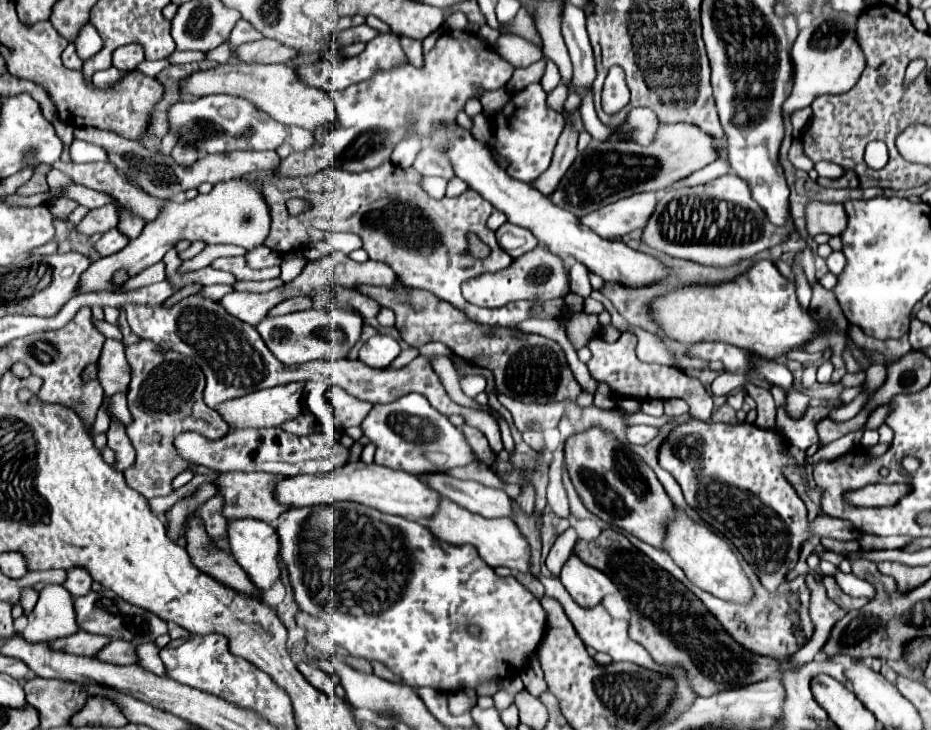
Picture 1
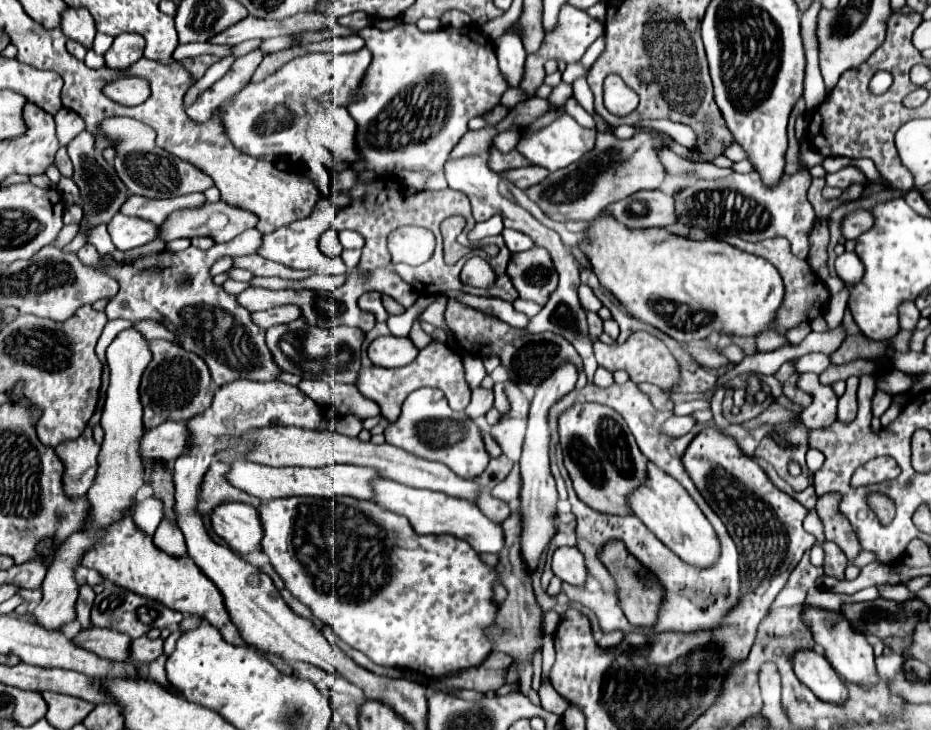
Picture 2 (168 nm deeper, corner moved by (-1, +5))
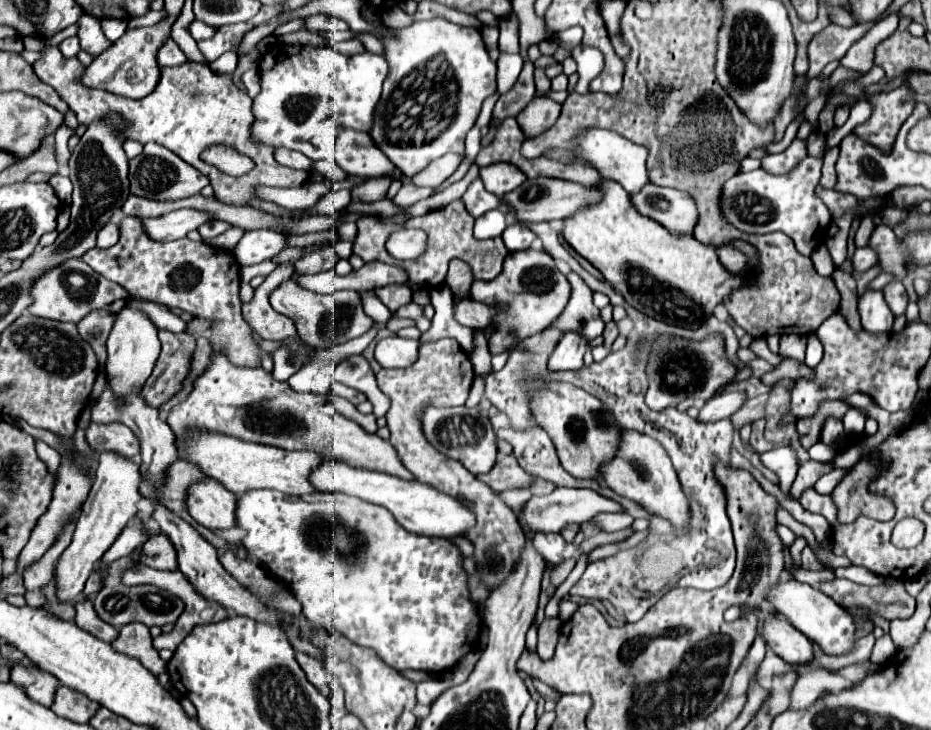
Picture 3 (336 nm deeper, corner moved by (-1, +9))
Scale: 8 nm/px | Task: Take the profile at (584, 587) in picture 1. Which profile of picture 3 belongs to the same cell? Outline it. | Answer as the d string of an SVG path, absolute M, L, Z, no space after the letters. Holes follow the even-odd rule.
M533 532L531 534L533 548L553 566L563 562L563 550L565 550L565 540L561 534L545 534L545 532Z

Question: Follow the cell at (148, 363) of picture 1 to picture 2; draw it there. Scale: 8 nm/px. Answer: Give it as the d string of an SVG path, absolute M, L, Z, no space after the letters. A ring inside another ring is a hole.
M151 340L149 350L153 354L153 360L145 368L139 386L143 404L143 428L153 430L167 420L187 422L193 416L201 414L213 400L211 376L205 362L197 354L187 352L169 340Z

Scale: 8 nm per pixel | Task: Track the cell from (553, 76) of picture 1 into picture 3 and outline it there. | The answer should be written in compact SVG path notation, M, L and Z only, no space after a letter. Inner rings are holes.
M535 68L535 94L545 96L551 90L551 80L545 76L543 68Z

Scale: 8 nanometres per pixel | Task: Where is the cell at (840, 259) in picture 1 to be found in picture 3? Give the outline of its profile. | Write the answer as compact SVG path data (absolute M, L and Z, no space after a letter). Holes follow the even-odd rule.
M857 248L855 250L855 256L853 256L853 268L857 272L865 272L869 270L871 266L875 266L879 262L877 254L871 250L871 248Z

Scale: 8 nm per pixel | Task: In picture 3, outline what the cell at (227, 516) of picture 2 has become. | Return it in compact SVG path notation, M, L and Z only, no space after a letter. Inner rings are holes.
M203 478L193 482L187 490L185 506L195 522L205 528L233 528L233 510L235 510L235 494L225 490L217 480Z

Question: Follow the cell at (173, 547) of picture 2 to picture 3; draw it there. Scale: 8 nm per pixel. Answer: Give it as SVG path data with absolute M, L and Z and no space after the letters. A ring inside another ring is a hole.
M165 534L153 536L143 544L139 562L155 570L175 570L177 568L177 558L173 558L173 544L169 542Z

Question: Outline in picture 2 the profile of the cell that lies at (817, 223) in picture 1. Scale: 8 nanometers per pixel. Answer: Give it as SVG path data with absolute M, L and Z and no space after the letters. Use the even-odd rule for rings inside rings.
M855 210L849 212L843 220L841 220L841 232L847 240L855 240L857 236L861 236L865 230L869 230L873 226L873 216L867 210Z

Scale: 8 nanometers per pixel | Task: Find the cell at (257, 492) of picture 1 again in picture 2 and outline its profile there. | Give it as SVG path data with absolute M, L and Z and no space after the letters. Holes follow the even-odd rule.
M213 462L209 472L203 478L201 484L201 502L199 502L199 512L203 516L211 516L211 512L227 502L243 502L243 504L251 504L255 508L261 506L261 500L235 488L233 484L229 484L229 480L225 478L229 472L229 466L223 462Z

